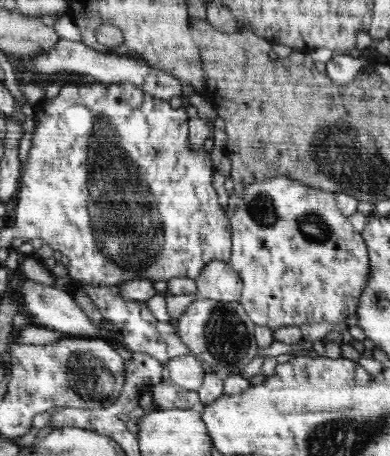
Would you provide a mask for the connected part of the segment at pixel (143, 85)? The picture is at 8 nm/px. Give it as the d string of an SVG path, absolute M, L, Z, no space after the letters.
M59 39L55 43L55 47L33 57L31 60L31 69L37 73L45 73L45 75L53 75L54 73L91 75L96 82L107 84L129 82L163 102L169 102L173 97L183 97L181 94L182 81L173 77L170 73L155 69L146 61L131 57L130 55L101 53L83 44L83 42Z

